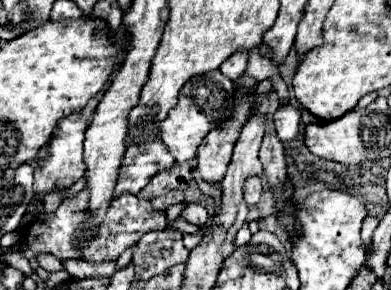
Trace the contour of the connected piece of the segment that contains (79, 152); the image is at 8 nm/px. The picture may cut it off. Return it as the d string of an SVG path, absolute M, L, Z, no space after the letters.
M63 118L59 122L59 130L63 132L63 136L53 136L53 140L47 146L47 158L39 162L39 168L35 170L35 192L39 196L45 196L47 192L53 190L63 190L73 186L79 178L83 178L85 174L85 160L83 160L83 140L85 140L85 130L89 128L89 120L79 118L79 120L71 120L71 118Z

